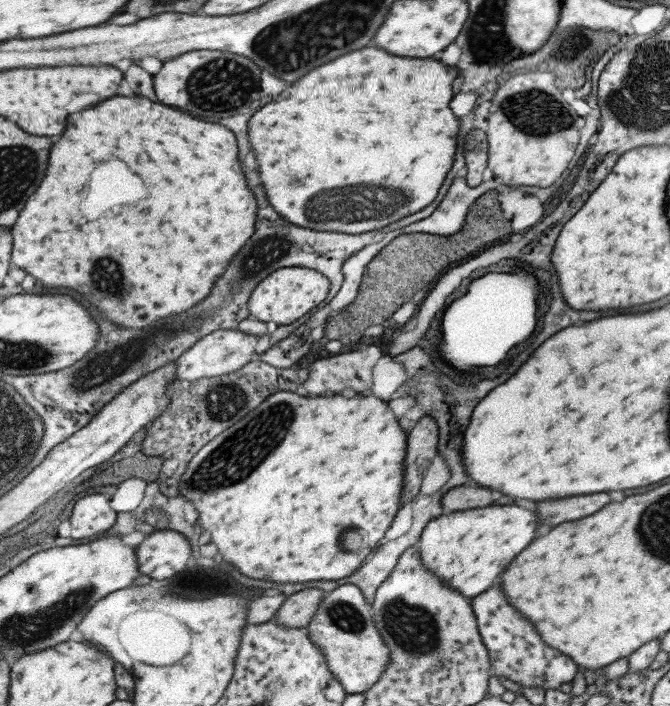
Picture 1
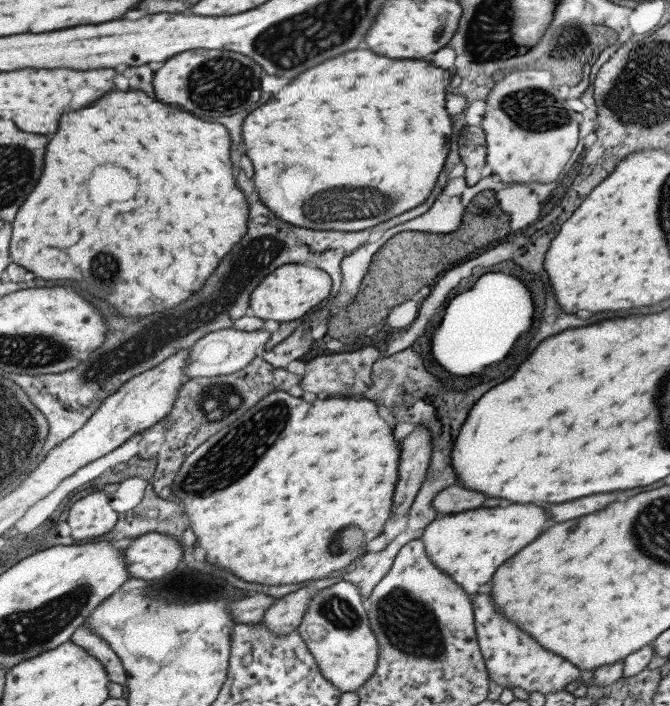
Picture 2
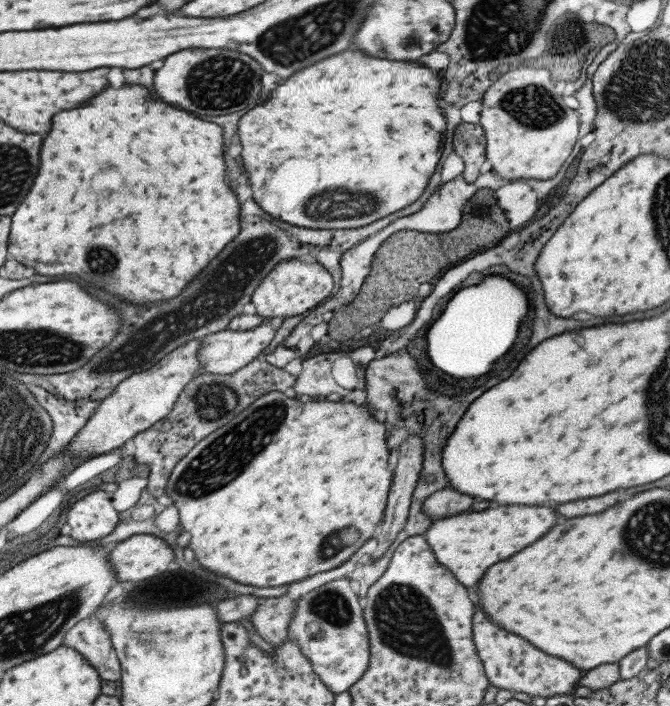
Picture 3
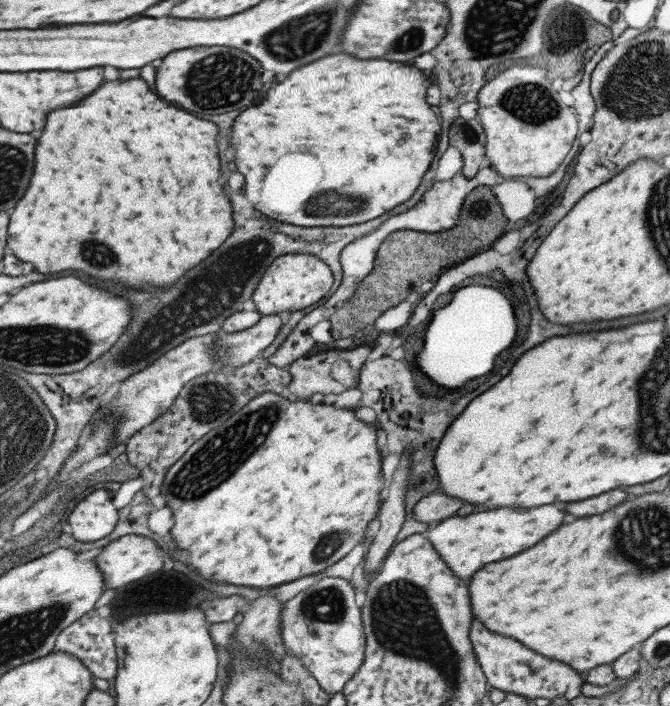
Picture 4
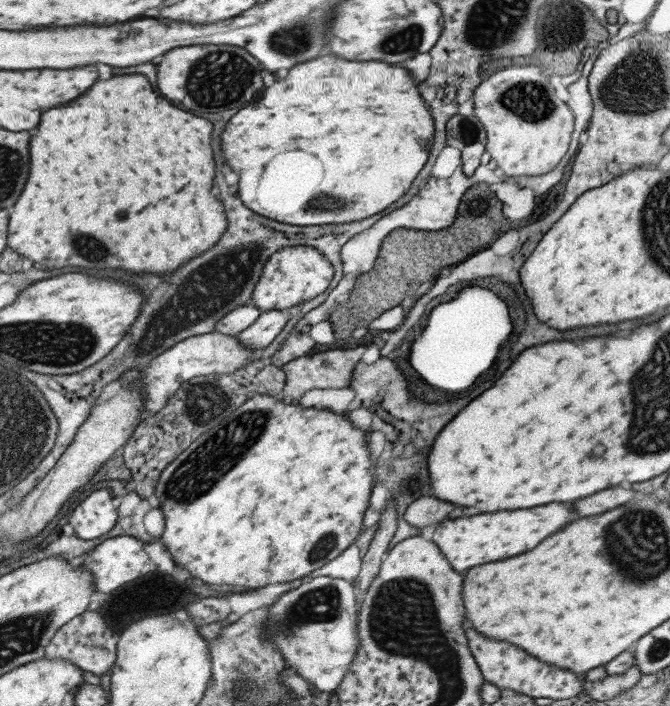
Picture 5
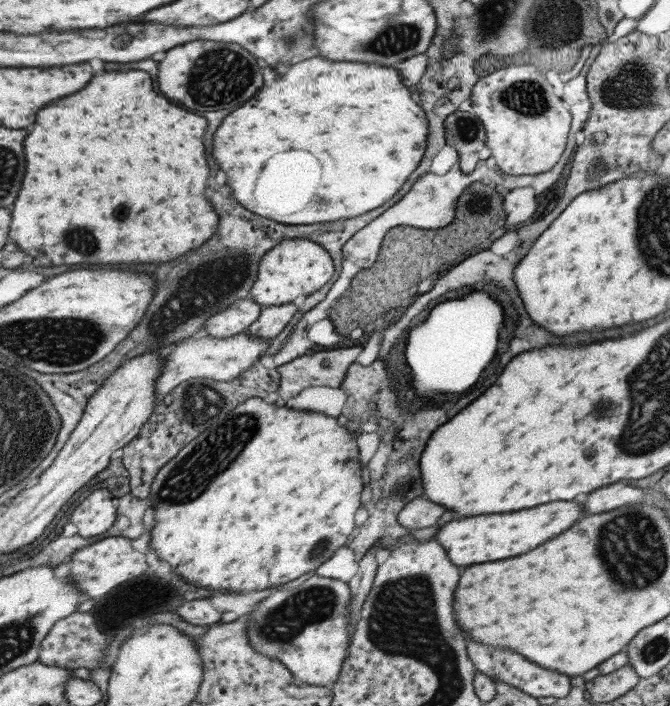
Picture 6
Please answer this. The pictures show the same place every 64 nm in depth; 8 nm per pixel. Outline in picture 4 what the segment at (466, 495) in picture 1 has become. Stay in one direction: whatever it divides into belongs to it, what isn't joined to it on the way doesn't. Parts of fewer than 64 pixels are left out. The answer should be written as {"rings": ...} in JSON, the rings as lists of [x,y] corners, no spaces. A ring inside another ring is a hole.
{"rings":[[[437,490],[417,500],[413,504],[411,513],[417,521],[428,524],[453,516],[453,512],[457,512],[461,506],[463,506],[463,500],[455,500],[451,496],[445,496],[443,491]]]}

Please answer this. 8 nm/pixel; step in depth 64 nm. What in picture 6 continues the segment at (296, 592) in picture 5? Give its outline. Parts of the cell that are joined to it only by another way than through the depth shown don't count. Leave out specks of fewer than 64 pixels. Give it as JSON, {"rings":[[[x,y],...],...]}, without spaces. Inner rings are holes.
{"rings":[[[317,575],[310,576],[309,578],[302,577],[300,582],[292,585],[291,588],[281,588],[277,590],[277,592],[271,592],[271,596],[263,598],[261,602],[257,602],[257,604],[255,604],[255,608],[253,608],[251,612],[247,612],[247,614],[245,614],[247,615],[247,628],[245,628],[245,630],[248,635],[249,643],[259,654],[263,654],[264,656],[273,658],[274,660],[279,660],[296,682],[301,682],[305,685],[330,686],[339,677],[339,672],[341,671],[345,658],[347,658],[350,646],[352,634],[349,632],[349,600],[350,592],[346,582]]]}

